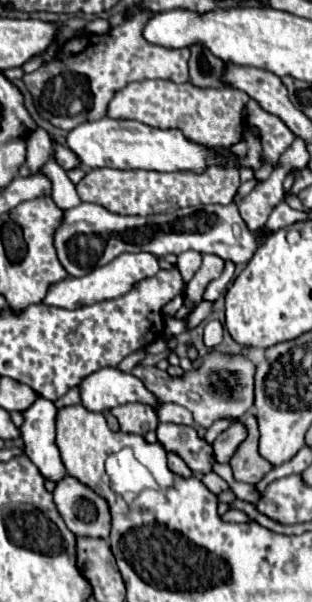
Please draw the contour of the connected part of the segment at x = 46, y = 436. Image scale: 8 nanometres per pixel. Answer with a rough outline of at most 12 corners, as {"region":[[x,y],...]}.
{"region":[[37,394],[21,414],[25,454],[47,480],[67,470],[55,404]]}

